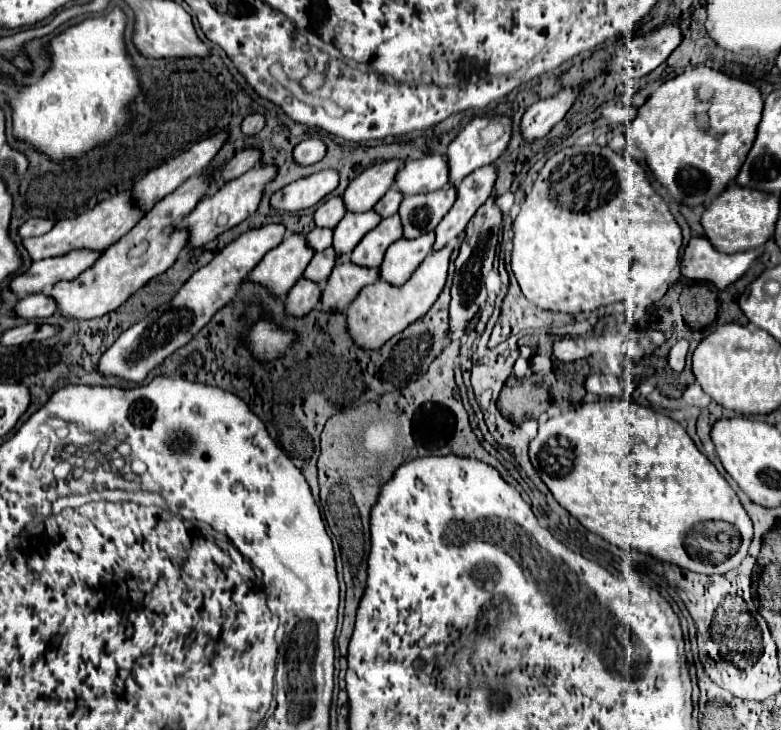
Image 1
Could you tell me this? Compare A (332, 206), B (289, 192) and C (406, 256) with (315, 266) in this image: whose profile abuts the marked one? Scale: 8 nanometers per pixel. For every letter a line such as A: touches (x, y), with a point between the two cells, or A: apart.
A: apart
B: apart
C: apart

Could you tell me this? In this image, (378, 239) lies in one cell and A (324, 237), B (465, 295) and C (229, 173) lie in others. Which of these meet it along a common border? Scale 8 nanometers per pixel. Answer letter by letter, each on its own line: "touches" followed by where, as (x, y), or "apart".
A: apart
B: apart
C: apart

